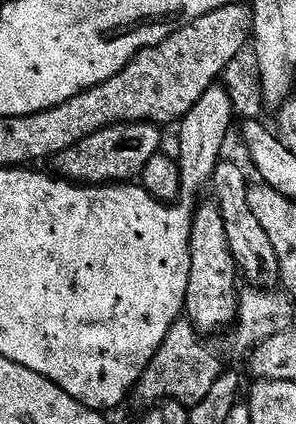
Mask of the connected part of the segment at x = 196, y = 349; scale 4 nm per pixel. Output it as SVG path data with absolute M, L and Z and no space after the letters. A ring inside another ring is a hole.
M180 319L175 326L165 335L165 343L153 355L149 367L143 372L143 377L137 386L137 397L146 403L158 403L160 401L180 401L188 407L201 403L205 395L209 395L213 383L224 372L225 365L219 362L215 349L206 345L204 334L187 319Z

